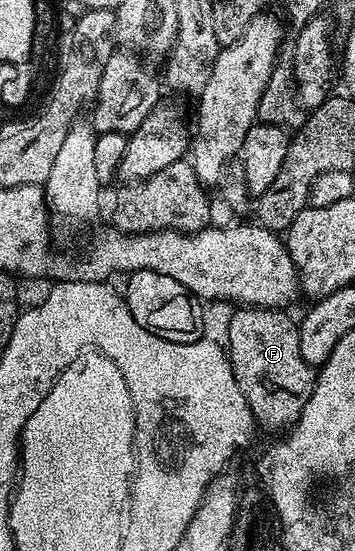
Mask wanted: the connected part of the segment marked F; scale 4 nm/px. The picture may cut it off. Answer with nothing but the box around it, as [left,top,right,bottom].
[225,306,316,428]

